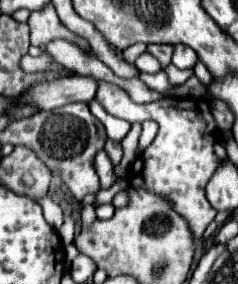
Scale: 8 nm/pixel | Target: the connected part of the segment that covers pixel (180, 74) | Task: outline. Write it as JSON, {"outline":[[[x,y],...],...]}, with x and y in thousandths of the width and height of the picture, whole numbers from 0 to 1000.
{"outline":[[[710,229],[710,236],[702,236],[702,264],[710,264],[710,285],[718,285],[727,299],[761,299],[761,292],[777,292],[794,271],[811,271],[811,250],[761,250],[761,243]]]}

